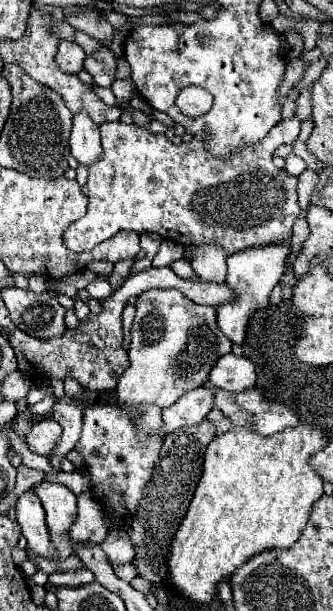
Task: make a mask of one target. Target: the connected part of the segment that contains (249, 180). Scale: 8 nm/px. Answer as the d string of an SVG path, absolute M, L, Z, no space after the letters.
M297 118L281 120L271 128L263 142L235 154L229 162L219 162L217 158L209 156L205 142L199 136L195 136L191 142L173 144L165 138L165 134L151 134L147 128L141 128L137 124L103 124L103 156L89 168L89 208L83 218L67 228L63 236L67 248L75 252L91 250L119 230L131 230L137 234L155 232L161 238L183 246L217 244L225 250L227 256L255 246L289 244L293 236L293 224L301 216L301 206L297 202L297 178L273 164L273 152L281 144L293 144L299 136L299 126L301 122Z

